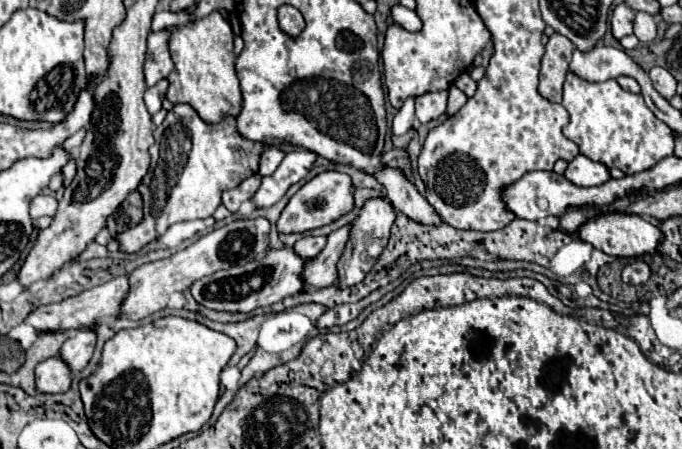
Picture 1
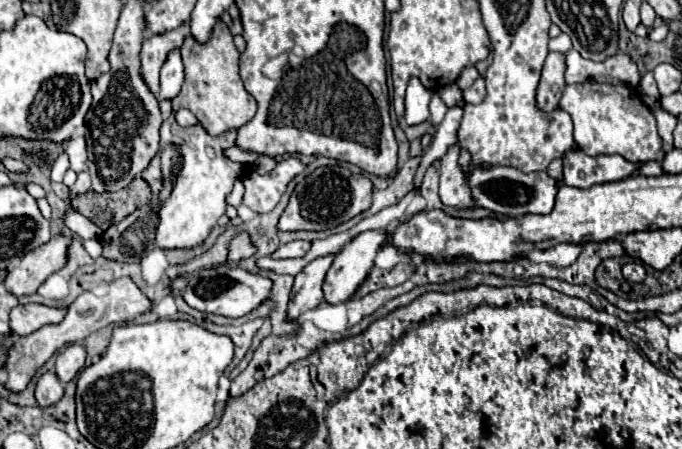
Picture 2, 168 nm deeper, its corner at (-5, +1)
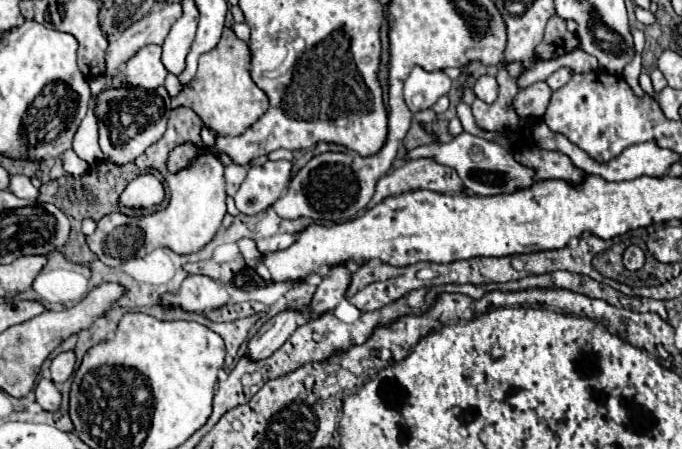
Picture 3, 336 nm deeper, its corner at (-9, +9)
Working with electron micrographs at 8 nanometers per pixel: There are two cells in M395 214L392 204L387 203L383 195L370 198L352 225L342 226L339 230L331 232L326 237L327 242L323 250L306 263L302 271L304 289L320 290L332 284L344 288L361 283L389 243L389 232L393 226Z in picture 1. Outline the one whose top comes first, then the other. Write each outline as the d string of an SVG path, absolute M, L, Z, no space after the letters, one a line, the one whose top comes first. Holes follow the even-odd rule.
M377 195L375 198L370 198L366 202L357 216L356 220L350 225L350 234L345 249L339 257L338 277L336 286L340 288L355 286L365 279L368 272L370 272L379 255L389 243L390 230L395 220L394 208L391 203L387 203L383 195Z
M350 225L342 226L326 237L327 242L323 250L315 258L310 258L302 271L305 290L320 290L336 284L338 277L336 265L338 265L339 257L349 240L349 234Z

